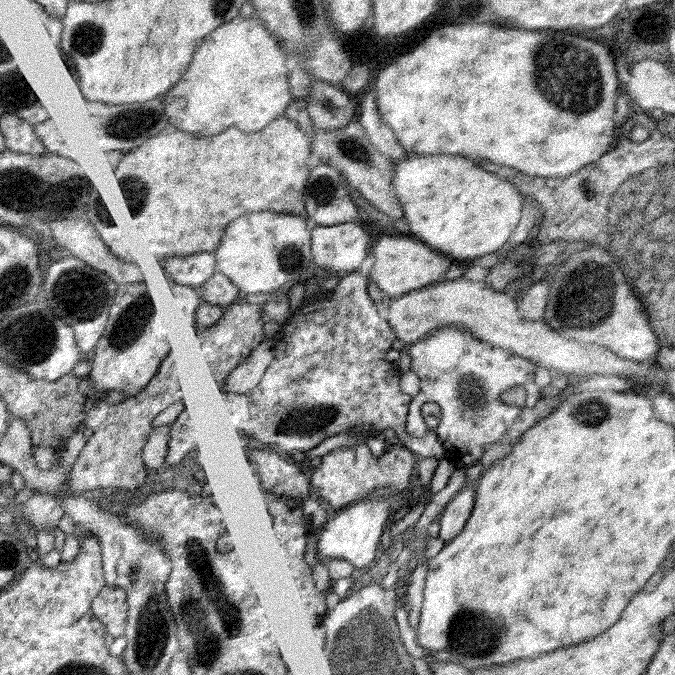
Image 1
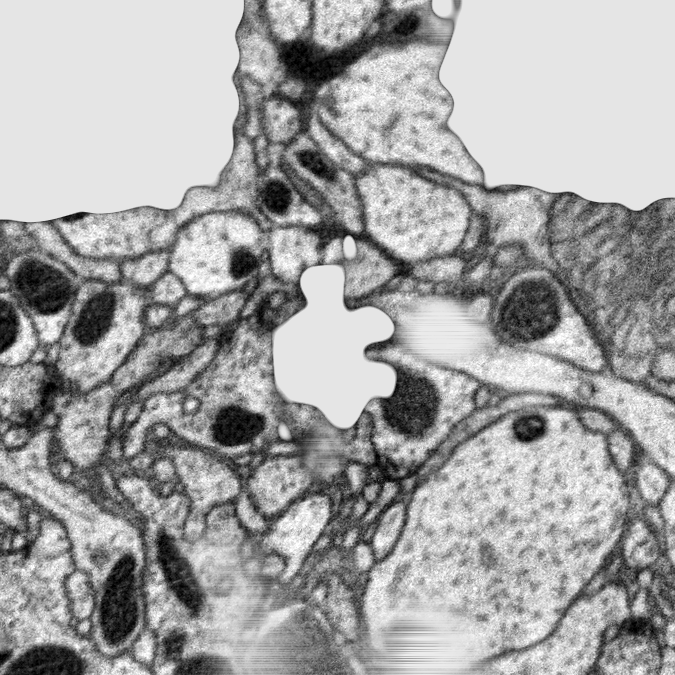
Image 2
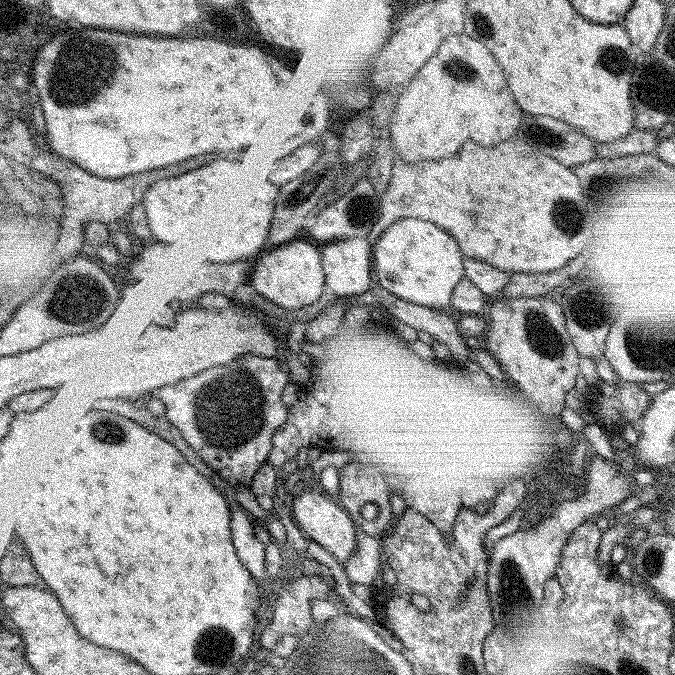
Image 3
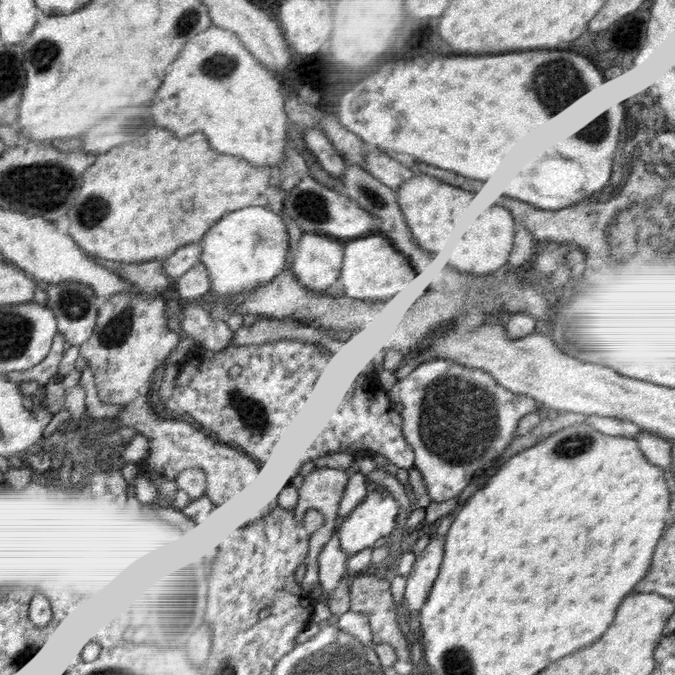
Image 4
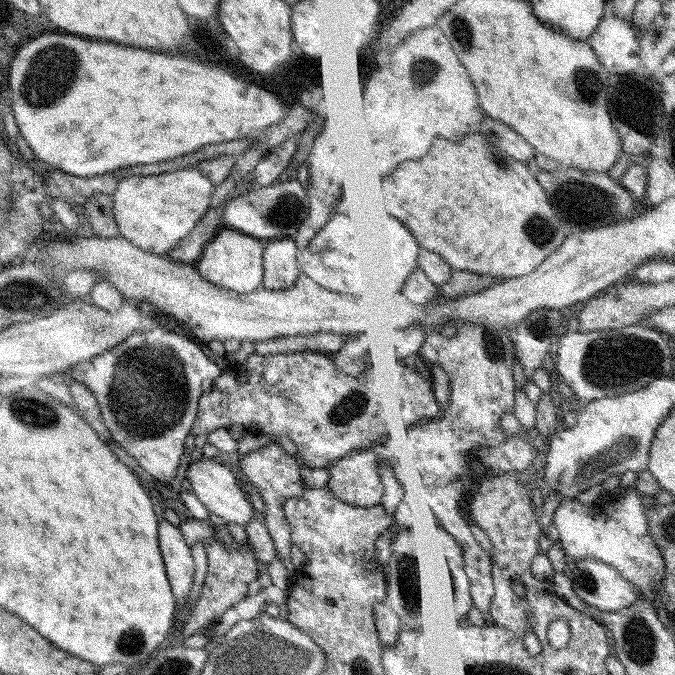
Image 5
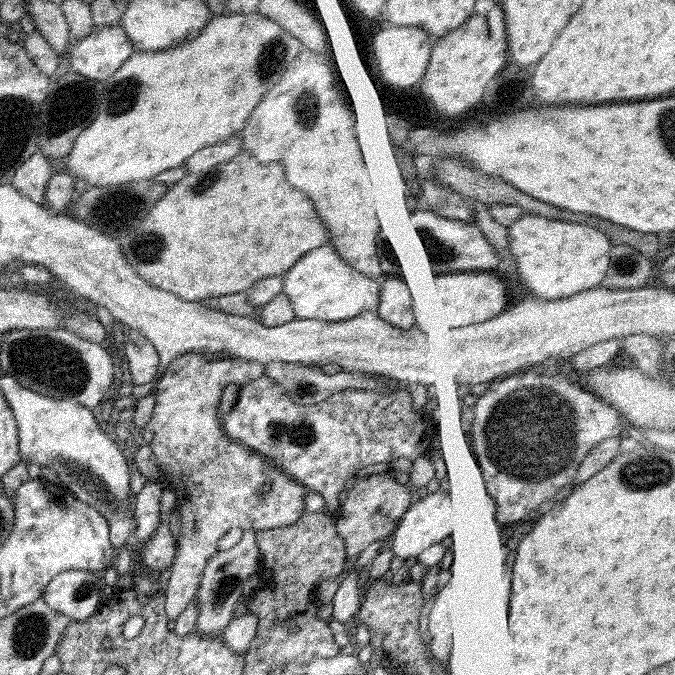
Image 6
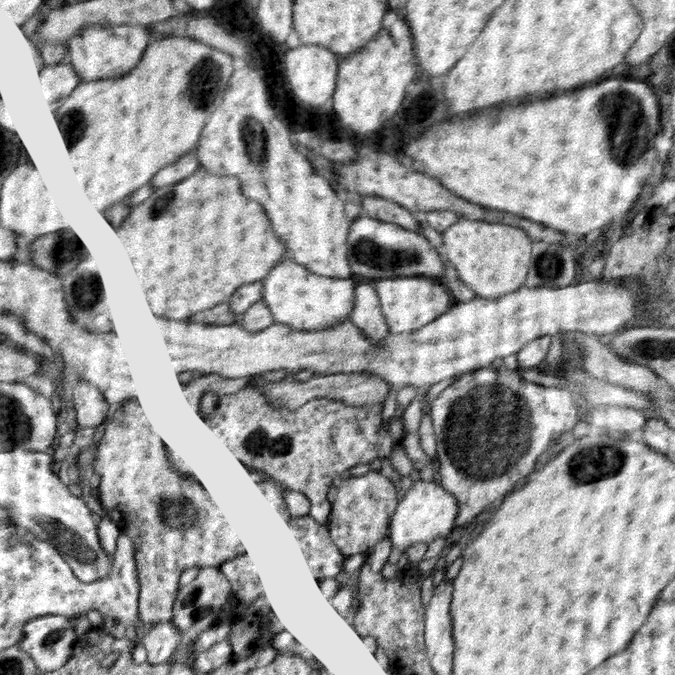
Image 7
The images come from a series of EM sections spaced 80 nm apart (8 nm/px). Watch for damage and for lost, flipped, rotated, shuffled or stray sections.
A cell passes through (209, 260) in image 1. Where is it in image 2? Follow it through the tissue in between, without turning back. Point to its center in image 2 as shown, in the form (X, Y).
(143, 272)

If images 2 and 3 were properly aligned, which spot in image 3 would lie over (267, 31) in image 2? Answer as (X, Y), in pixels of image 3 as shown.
(381, 42)

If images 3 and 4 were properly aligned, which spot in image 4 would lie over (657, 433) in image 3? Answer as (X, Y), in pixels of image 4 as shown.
(2, 417)

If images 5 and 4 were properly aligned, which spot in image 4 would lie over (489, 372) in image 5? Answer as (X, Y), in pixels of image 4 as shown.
(118, 356)

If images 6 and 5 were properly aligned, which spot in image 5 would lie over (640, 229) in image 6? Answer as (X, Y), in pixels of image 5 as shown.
(85, 173)

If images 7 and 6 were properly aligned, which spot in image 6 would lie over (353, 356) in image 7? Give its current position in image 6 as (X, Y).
(382, 353)

